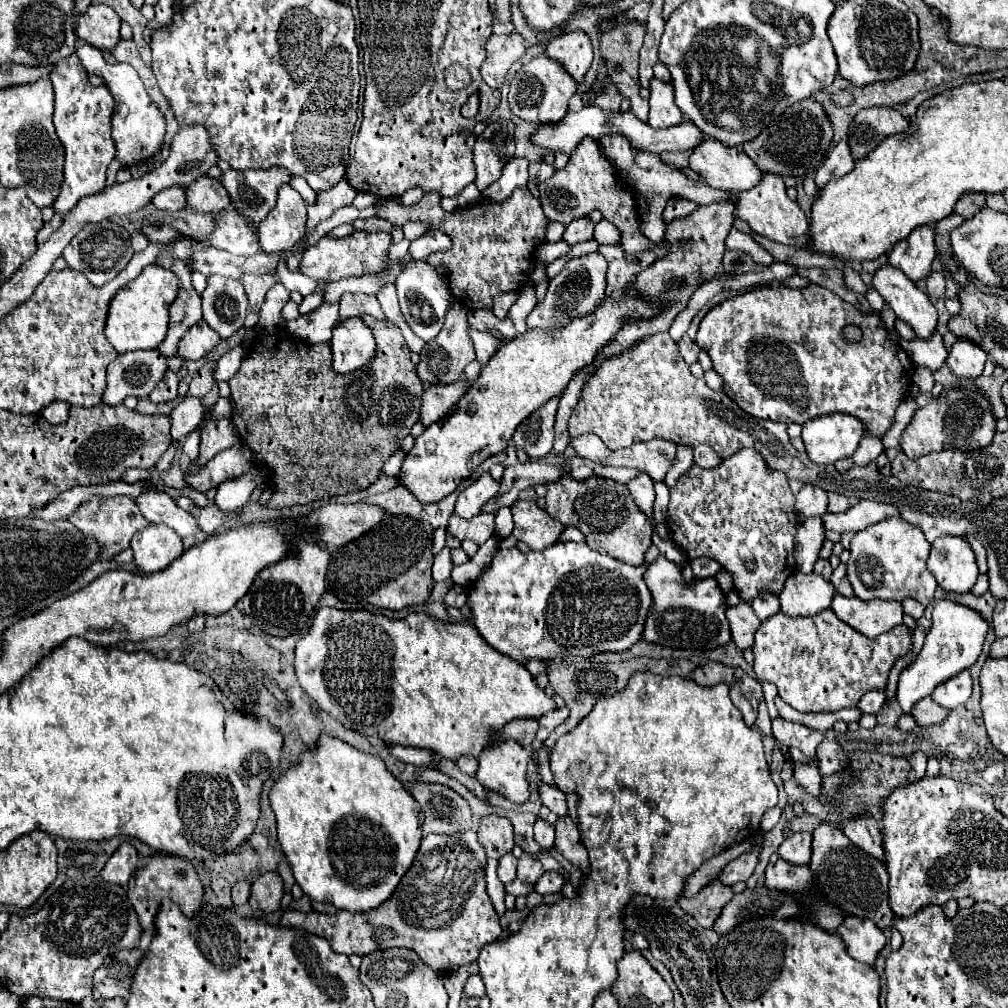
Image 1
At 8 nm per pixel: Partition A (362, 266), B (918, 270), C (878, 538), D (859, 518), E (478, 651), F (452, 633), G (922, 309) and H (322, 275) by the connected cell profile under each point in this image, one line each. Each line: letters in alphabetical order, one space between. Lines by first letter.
A H
B
C
D
E F
G

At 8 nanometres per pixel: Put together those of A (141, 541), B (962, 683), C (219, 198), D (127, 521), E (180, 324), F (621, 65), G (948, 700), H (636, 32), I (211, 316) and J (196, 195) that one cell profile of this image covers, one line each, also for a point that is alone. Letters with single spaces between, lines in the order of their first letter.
A
B G
C J
D
E
F H
I

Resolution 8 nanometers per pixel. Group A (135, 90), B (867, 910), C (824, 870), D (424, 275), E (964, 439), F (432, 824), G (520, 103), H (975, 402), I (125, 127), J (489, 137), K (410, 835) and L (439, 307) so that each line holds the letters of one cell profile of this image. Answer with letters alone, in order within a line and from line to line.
A I
B C
D L
E H
F
G
J
K

